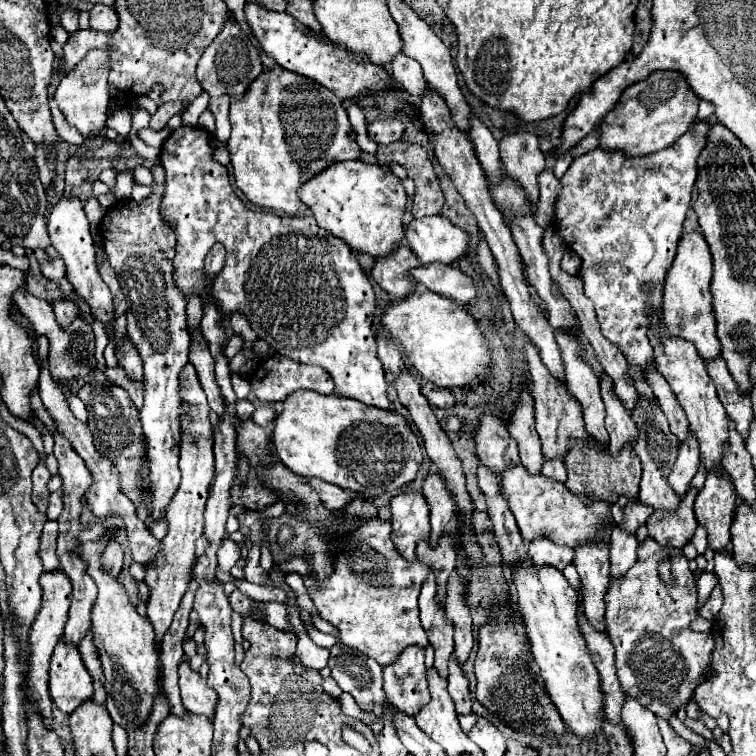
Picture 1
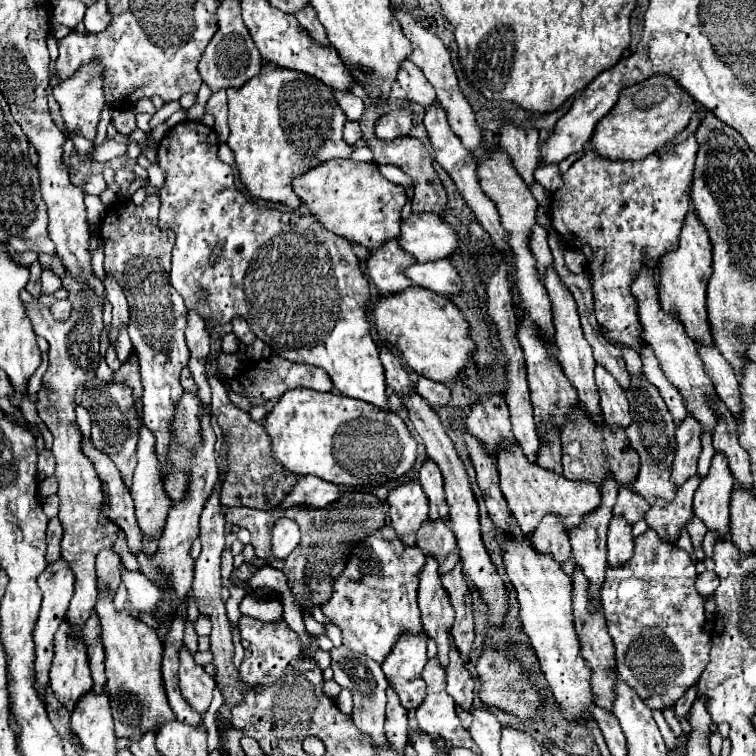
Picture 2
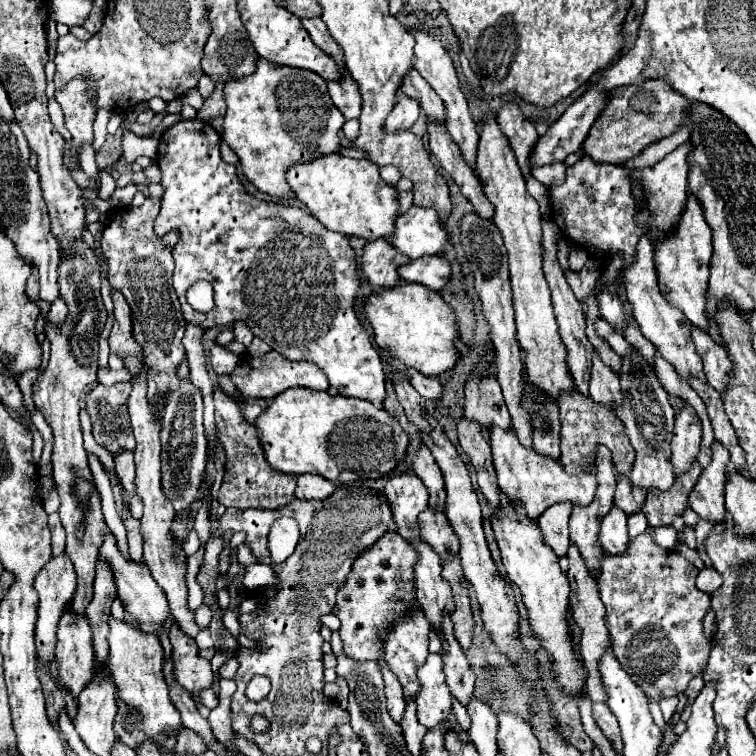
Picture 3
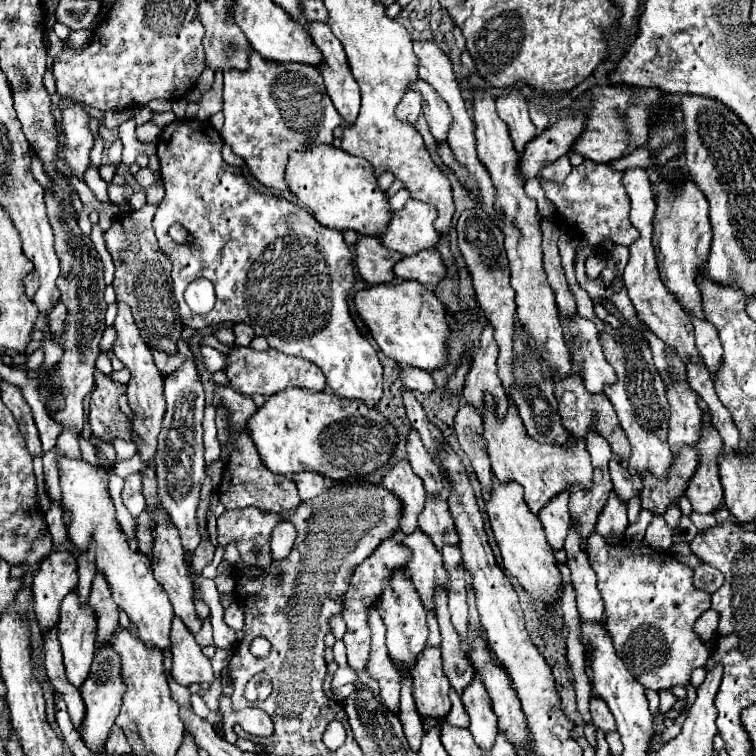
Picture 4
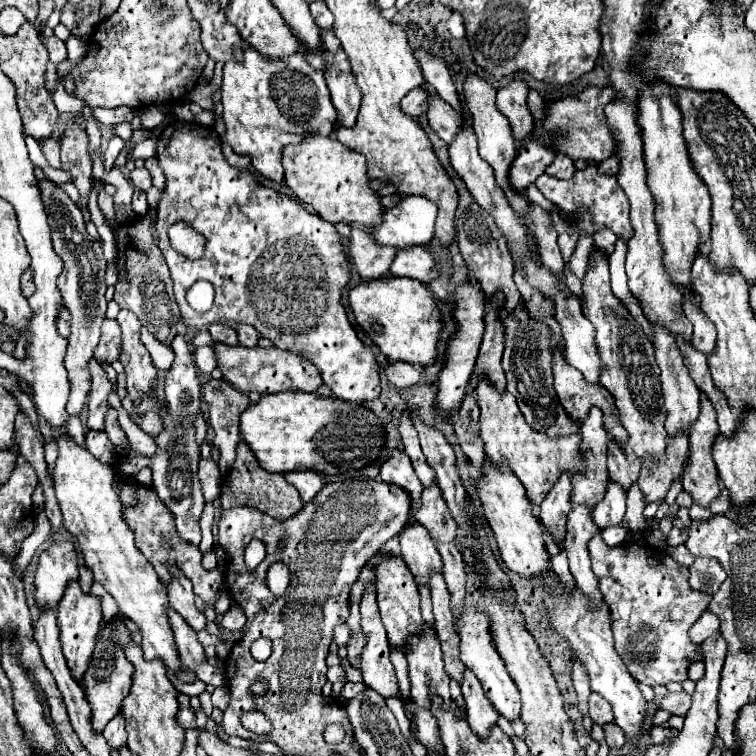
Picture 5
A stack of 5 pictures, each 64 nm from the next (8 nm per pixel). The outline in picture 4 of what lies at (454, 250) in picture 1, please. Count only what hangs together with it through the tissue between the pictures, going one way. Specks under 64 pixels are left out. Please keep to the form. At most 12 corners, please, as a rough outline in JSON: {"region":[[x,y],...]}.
{"region":[[410,198],[380,236],[404,256],[440,240],[436,208]]}

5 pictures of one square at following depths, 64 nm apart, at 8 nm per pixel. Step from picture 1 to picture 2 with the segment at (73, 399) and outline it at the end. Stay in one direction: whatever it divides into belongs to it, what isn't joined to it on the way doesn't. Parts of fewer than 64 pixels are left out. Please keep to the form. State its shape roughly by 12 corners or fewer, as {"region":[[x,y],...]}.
{"region":[[78,401],[76,420],[84,439],[91,438],[91,418]]}

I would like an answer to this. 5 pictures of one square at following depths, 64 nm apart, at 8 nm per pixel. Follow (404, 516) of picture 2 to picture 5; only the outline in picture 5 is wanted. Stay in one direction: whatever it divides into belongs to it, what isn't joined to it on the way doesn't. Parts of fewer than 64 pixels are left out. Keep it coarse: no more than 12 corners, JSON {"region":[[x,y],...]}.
{"region":[[400,448],[380,464],[378,478],[408,490],[412,510],[424,486]]}

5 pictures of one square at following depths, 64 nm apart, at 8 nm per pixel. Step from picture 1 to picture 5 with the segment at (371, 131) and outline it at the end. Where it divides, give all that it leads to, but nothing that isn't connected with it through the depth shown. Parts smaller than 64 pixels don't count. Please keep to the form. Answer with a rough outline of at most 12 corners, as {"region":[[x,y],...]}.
{"region":[[420,86],[402,98],[402,110],[412,118],[428,112],[428,92]]}

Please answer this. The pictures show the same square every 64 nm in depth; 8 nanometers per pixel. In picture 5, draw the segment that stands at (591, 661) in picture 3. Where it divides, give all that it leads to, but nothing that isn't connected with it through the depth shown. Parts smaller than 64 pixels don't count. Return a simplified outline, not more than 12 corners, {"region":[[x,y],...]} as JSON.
{"region":[[572,504],[564,548],[576,586],[602,602],[598,580],[590,572],[588,540],[600,528],[592,508]]}

